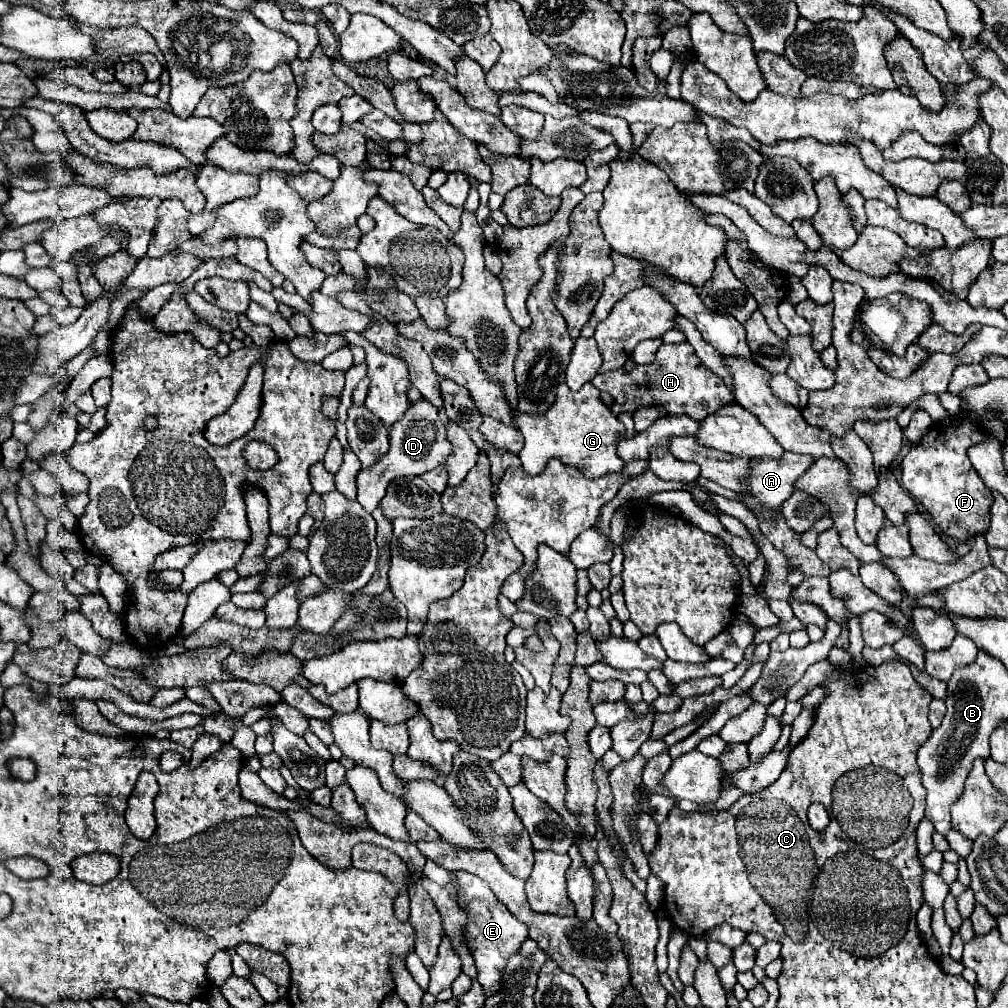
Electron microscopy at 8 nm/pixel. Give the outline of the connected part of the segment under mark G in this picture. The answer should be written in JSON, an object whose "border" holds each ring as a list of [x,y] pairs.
{"border":[[[591,382],[583,384],[583,388],[577,392],[561,384],[557,388],[557,398],[547,412],[531,418],[529,414],[515,414],[515,422],[525,436],[525,446],[517,456],[527,474],[543,472],[551,458],[559,458],[565,464],[583,470],[585,476],[591,478],[623,470],[623,460],[617,458],[615,450],[619,436],[625,432],[625,426],[617,420],[609,406],[601,402],[599,390]]]}

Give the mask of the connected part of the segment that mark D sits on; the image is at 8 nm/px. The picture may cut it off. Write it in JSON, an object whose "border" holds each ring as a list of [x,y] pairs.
{"border":[[[419,400],[407,408],[403,414],[403,420],[395,422],[389,428],[389,440],[391,448],[389,452],[371,468],[365,468],[359,472],[357,478],[357,502],[371,514],[381,498],[385,496],[385,490],[393,478],[399,476],[421,476],[423,472],[429,472],[441,464],[445,464],[447,456],[451,454],[451,442],[445,434],[445,422],[439,416],[439,410],[429,404],[427,400]]]}

